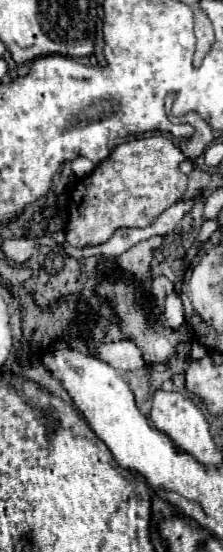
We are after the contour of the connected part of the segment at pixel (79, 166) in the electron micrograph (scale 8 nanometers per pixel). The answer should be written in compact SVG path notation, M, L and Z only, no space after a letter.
M76 158L76 160L72 160L72 172L74 172L78 178L88 176L92 170L94 170L94 164L92 164L88 158Z

